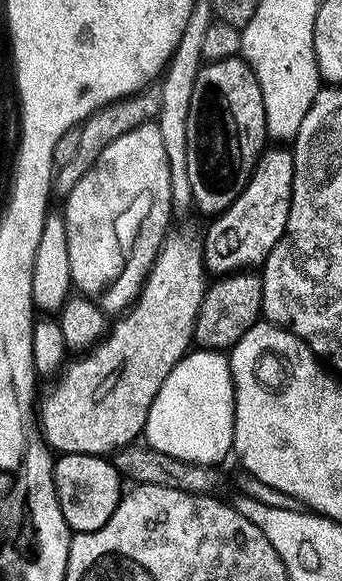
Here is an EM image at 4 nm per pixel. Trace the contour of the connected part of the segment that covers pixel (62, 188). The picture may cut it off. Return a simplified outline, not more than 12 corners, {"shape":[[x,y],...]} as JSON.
{"shape":[[144,90],[98,108],[79,125],[54,195],[67,197],[109,142],[152,123],[159,98]]}

